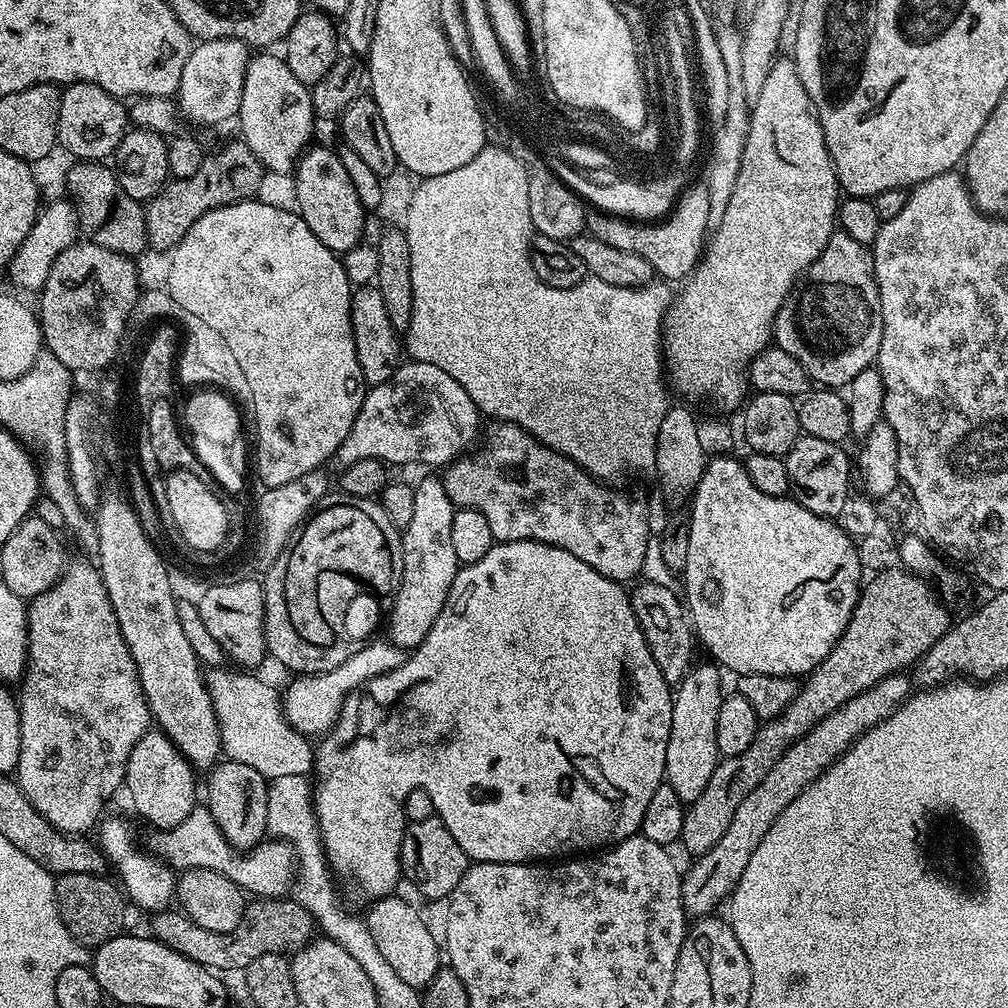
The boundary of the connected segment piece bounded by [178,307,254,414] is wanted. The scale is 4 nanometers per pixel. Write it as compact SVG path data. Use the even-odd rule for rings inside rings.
M187 307L180 309L186 314L186 318L182 322L184 337L182 351L178 357L179 383L194 384L192 386L215 386L235 397L242 405L243 411L251 414L254 410L254 397L250 378L244 372L242 354L237 354L234 345L228 344L228 336L224 336L220 328L215 328L214 324L204 317L196 317L196 312L191 312Z

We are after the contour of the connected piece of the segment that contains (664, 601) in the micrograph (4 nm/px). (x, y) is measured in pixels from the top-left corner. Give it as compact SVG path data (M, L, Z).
M645 579L643 583L637 583L635 585L637 588L631 589L630 592L634 618L650 646L650 654L654 654L654 662L658 665L658 670L662 670L662 678L668 685L675 686L684 679L688 669L693 667L694 632L690 627L689 617L686 615L685 605L679 595L675 596L672 588L658 586L649 579Z

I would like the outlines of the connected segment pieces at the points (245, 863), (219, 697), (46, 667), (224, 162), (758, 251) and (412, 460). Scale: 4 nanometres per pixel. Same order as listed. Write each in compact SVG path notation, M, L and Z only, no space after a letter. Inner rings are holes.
M206 806L193 808L189 816L182 818L178 826L156 830L151 834L153 836L149 838L147 847L173 870L218 870L223 876L230 878L230 882L234 882L244 889L245 893L256 898L287 897L294 883L296 855L292 853L289 844L268 838L243 852L230 846L230 842L222 834Z
M230 668L211 669L205 677L205 683L218 718L221 753L227 759L252 766L269 782L287 775L308 776L313 771L315 749L307 737L289 726L284 716L281 693L275 685L266 683L259 675Z
M79 558L67 565L64 572L60 576L60 581L51 588L49 592L44 592L40 596L36 596L27 605L28 610L28 662L26 671L22 677L22 685L24 689L18 692L18 703L20 706L20 725L22 726L22 750L18 754L18 766L14 773L14 779L20 785L20 791L23 792L30 803L34 806L34 810L38 810L38 814L50 824L54 826L59 832L66 832L69 836L78 836L81 834L88 834L88 831L97 827L98 821L101 819L102 813L100 811L104 808L104 803L115 794L116 791L125 787L124 775L126 774L126 766L130 762L130 750L134 750L134 746L138 746L138 738L142 738L149 732L150 725L153 723L152 713L148 710L148 703L146 702L146 694L142 690L142 682L138 678L138 666L134 666L134 658L130 654L130 650L126 646L126 638L122 638L122 630L118 626L118 618L114 614L114 606L110 602L110 594L106 590L104 580L100 577L100 569L95 563L89 562L87 559Z
M235 139L222 145L217 152L209 151L194 178L169 179L163 190L143 205L148 248L151 251L167 253L176 248L182 238L186 238L186 230L190 230L190 226L194 226L202 214L253 199L257 195L262 165L243 139Z
M777 58L773 62L770 74L766 77L766 82L763 83L758 102L750 110L746 146L742 150L742 166L738 170L738 178L734 182L734 194L730 194L730 206L726 206L726 214L722 217L722 226L718 226L711 233L704 254L700 257L700 263L696 265L696 271L683 285L685 288L678 292L678 295L673 299L672 304L668 307L668 313L664 316L662 359L667 379L673 389L676 387L682 395L689 396L692 400L709 400L714 407L721 408L724 412L732 412L736 407L737 411L745 403L750 392L748 365L752 363L752 359L759 352L763 352L773 343L774 325L778 310L784 305L784 300L788 297L789 292L796 287L798 281L808 271L809 266L816 261L818 254L822 254L822 250L828 239L832 237L833 232L837 231L838 209L841 199L842 189L836 177L834 162L828 153L828 147L822 134L822 126L818 122L810 98L796 73L796 63L791 58L785 58L785 60Z
M412 360L401 363L396 373L386 382L371 385L365 391L364 401L358 410L358 418L354 418L354 426L350 426L350 434L338 446L334 457L335 463L347 466L354 462L362 462L362 458L374 458L383 460L389 466L395 464L440 464L447 466L453 460L459 460L473 447L472 443L479 441L482 436L480 432L480 420L482 414L474 406L470 394L446 374L446 370L438 370L430 362Z

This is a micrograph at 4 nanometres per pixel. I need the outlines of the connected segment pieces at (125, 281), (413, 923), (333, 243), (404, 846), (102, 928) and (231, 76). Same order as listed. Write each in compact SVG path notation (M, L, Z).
M91 242L74 243L62 250L58 258L54 258L54 266L50 266L50 274L38 293L40 332L47 353L58 358L58 362L62 362L62 366L66 366L72 373L99 373L107 369L112 364L111 360L119 354L124 331L130 328L132 311L142 291L140 276L136 273L136 263L131 256L123 256L114 250L106 250L106 246Z
M399 895L381 896L373 899L366 913L368 929L374 943L386 958L387 964L398 973L398 978L406 982L406 986L414 986L417 990L427 988L434 974L442 967L442 944L434 933L428 929L424 916L412 904L399 900Z
M312 146L300 157L300 163L294 169L298 190L299 213L314 230L318 242L322 242L331 252L343 254L365 239L364 215L366 209L342 166L339 151Z
M433 814L430 818L422 818L422 822L411 822L405 827L404 837L400 840L398 849L400 857L400 872L428 900L440 900L451 896L454 886L462 882L468 873L470 857L454 842L454 834L446 830L439 816Z
M59 874L55 877L56 905L62 922L72 937L89 950L94 950L102 942L121 935L123 929L120 927L124 924L126 896L108 879L107 875L94 874Z
M206 40L197 43L186 67L178 93L178 108L196 124L220 124L237 115L242 102L242 86L250 59L249 45L243 40Z

